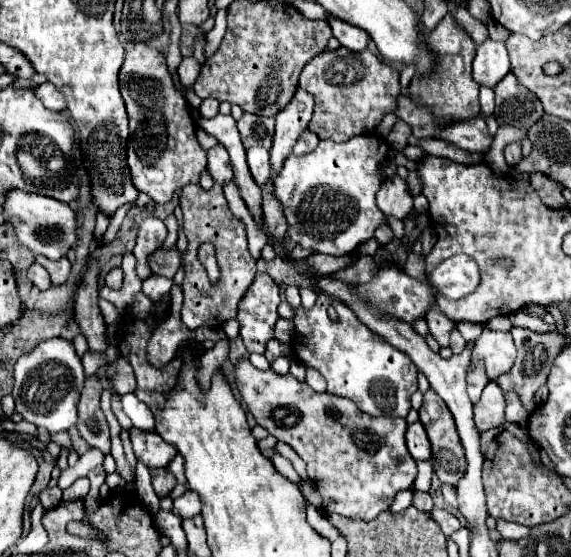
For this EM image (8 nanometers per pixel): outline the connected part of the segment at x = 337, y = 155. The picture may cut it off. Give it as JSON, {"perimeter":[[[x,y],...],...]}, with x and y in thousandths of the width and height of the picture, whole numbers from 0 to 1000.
{"perimeter":[[[627,242],[606,257],[588,257],[581,250],[564,250],[557,264],[536,278],[508,278],[497,293],[490,314],[480,329],[480,350],[494,368],[494,379],[504,397],[504,425],[515,440],[529,447],[550,447],[553,454],[571,458],[613,458],[630,436],[655,422],[655,411],[665,400],[676,400],[676,386],[658,372],[655,350],[669,332],[665,303],[680,278],[676,253],[658,242]]]}

